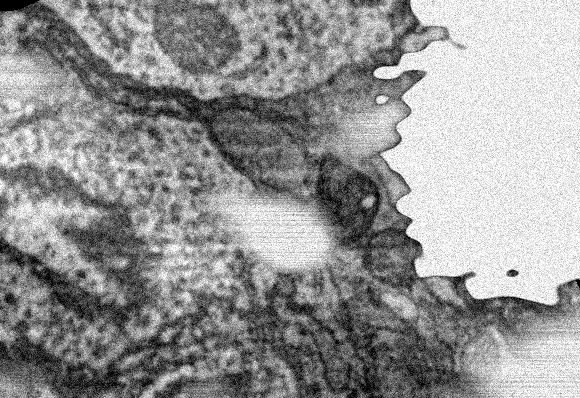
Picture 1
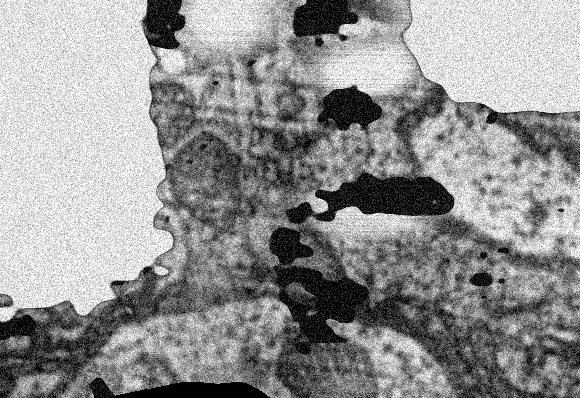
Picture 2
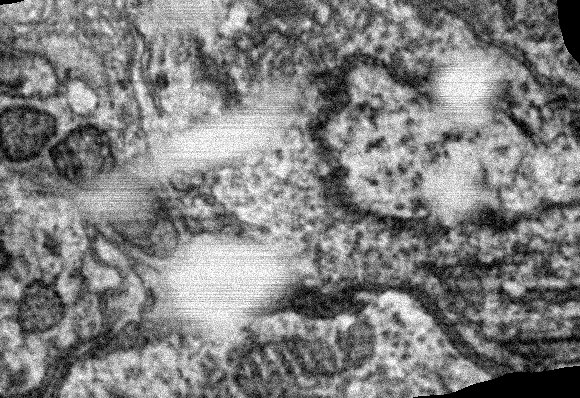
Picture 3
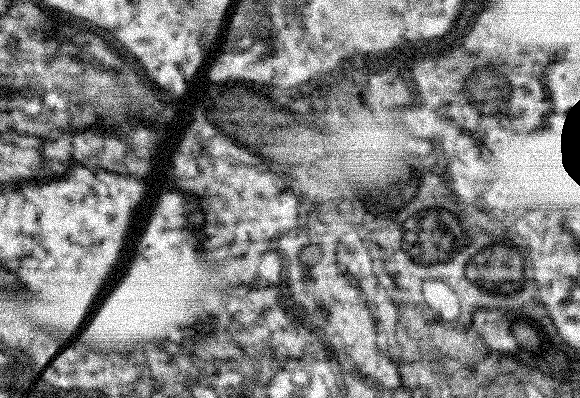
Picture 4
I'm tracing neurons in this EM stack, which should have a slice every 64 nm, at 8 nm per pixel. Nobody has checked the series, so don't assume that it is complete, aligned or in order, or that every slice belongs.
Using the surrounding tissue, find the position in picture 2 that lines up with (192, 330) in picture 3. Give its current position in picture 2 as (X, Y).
(237, 305)

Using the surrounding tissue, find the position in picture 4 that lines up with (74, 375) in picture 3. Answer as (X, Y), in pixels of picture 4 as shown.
(439, 24)

